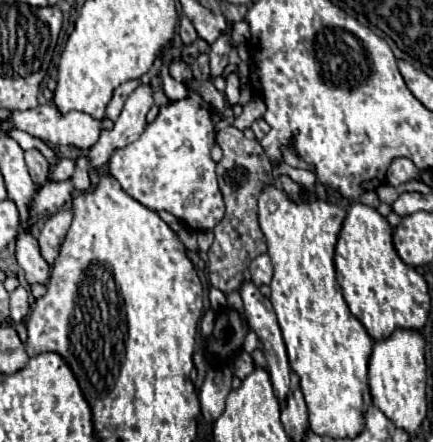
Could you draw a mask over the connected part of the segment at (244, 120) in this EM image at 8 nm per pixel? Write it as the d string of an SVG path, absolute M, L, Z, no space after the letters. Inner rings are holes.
M254 97L248 105L244 105L244 113L234 121L234 127L243 131L246 127L250 127L256 119L260 119L266 111L266 103L260 97Z

